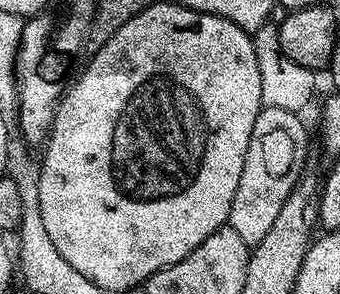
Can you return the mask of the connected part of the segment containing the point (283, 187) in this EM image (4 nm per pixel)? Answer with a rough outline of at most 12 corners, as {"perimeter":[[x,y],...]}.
{"perimeter":[[259,109],[227,224],[248,246],[269,234],[304,175],[307,132]]}

